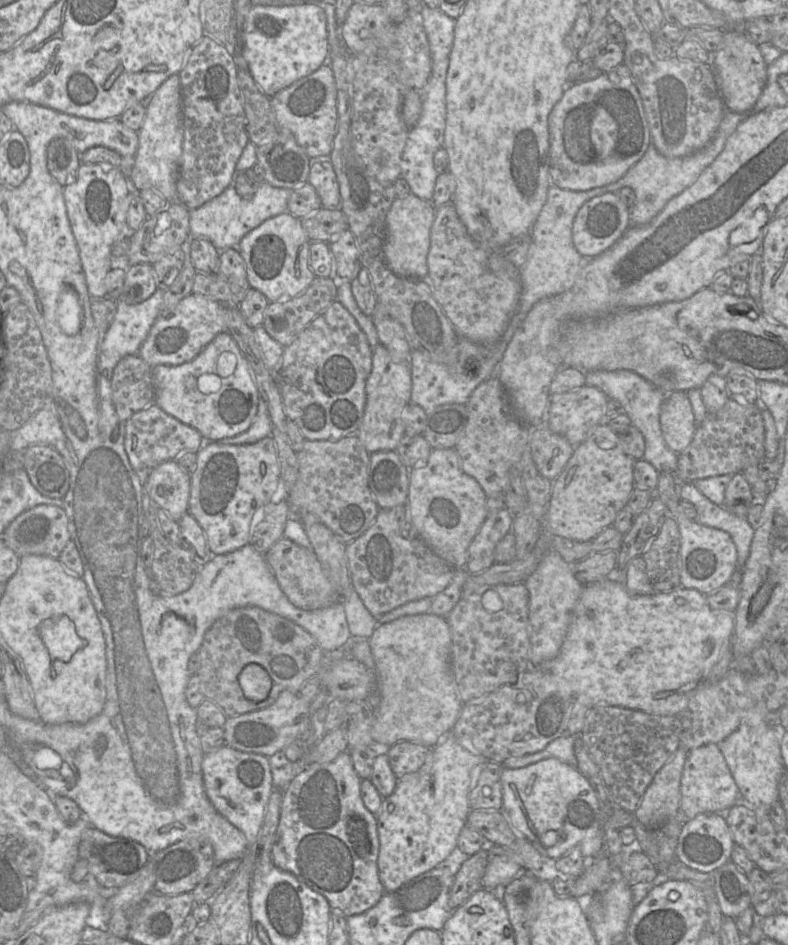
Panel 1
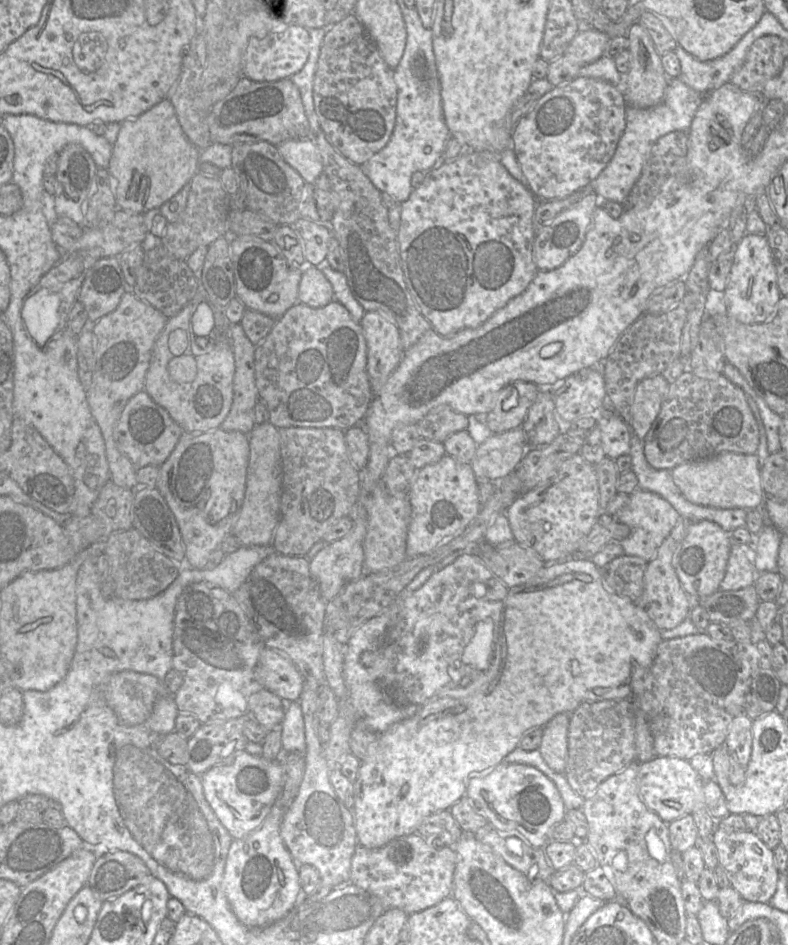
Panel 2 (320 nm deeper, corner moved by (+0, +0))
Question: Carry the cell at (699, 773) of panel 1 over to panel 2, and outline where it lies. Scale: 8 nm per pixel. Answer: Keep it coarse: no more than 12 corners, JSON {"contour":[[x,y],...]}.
{"contour":[[689,760],[639,764],[641,801],[666,823],[702,808],[730,814],[717,781]]}

